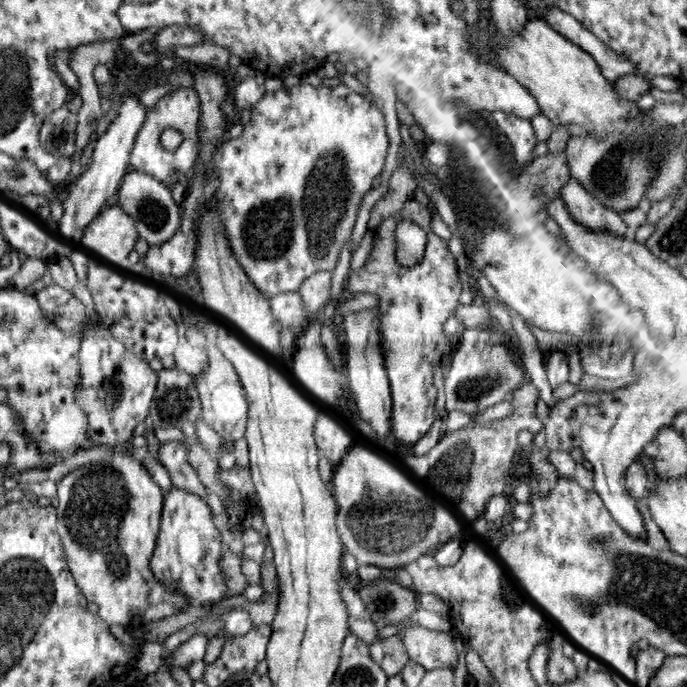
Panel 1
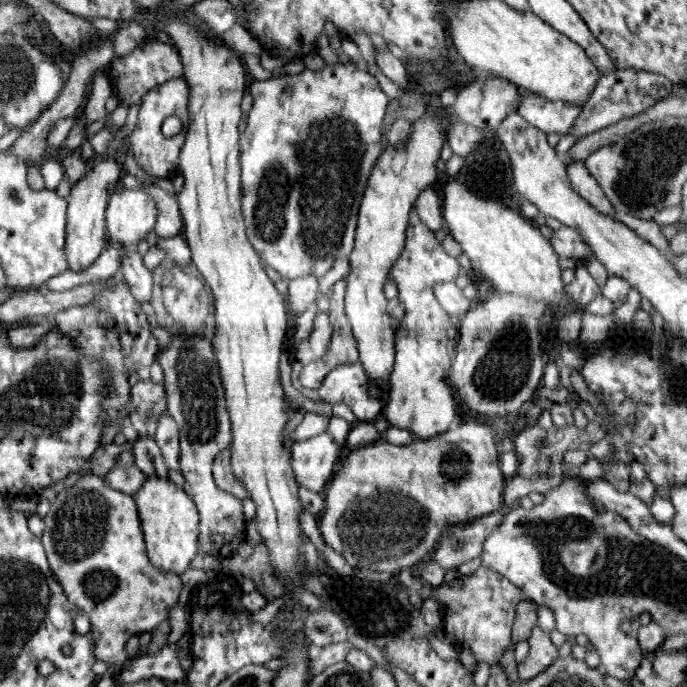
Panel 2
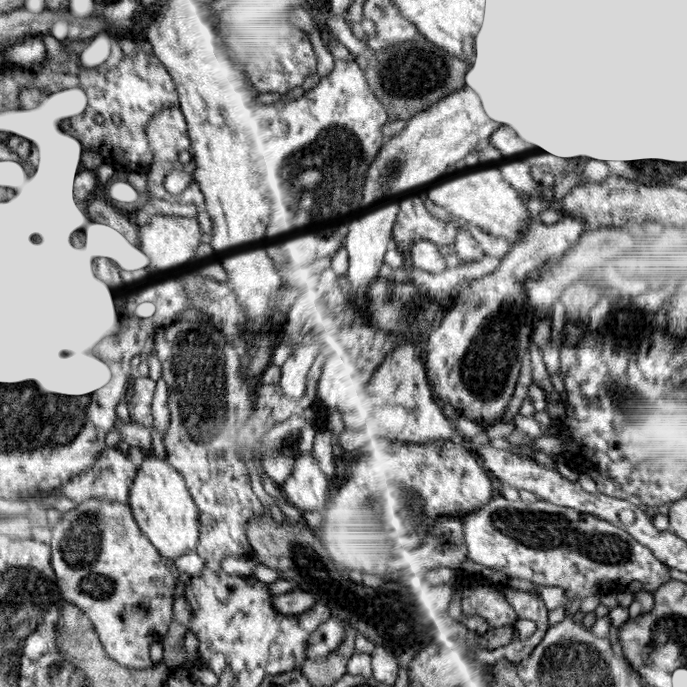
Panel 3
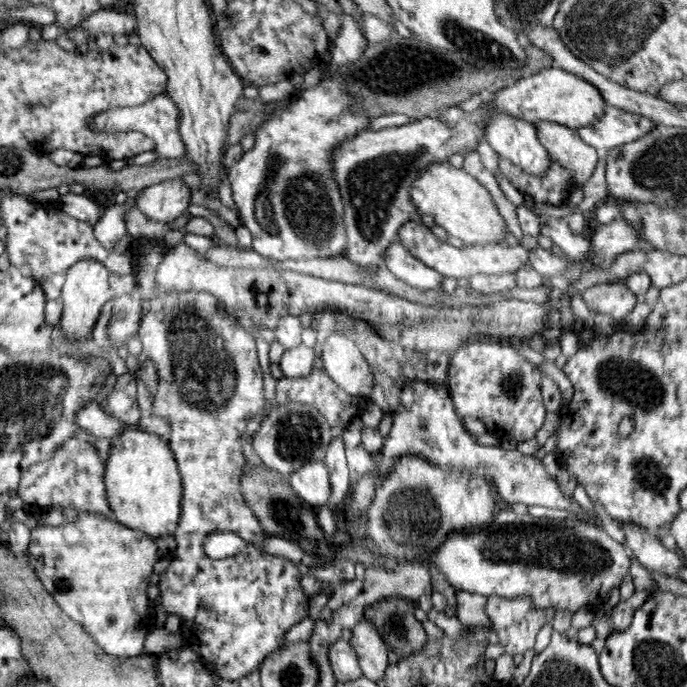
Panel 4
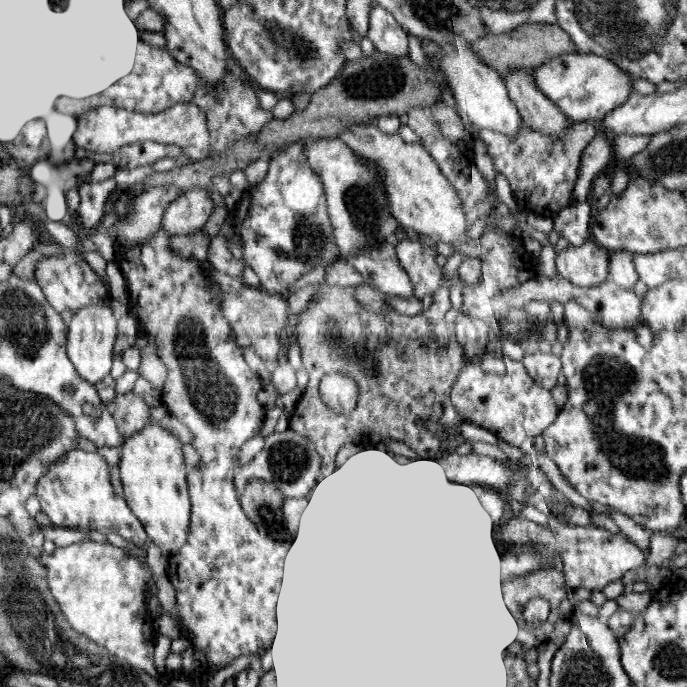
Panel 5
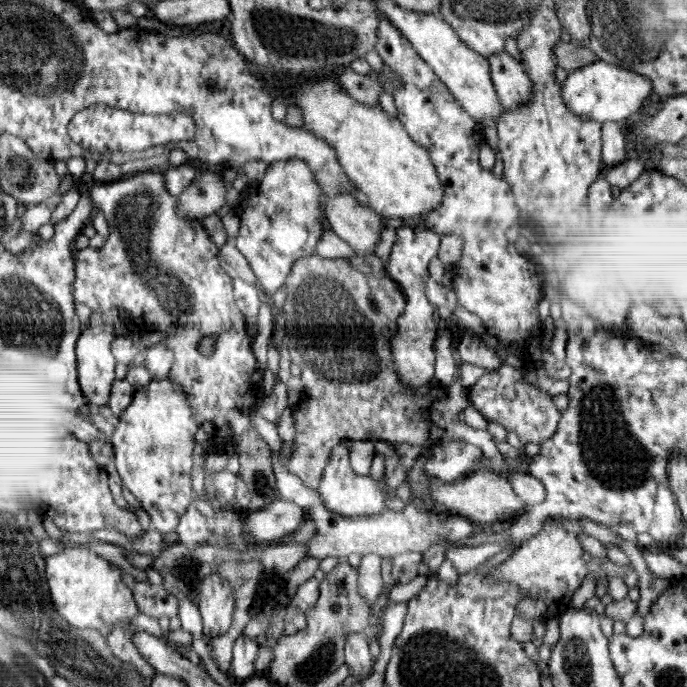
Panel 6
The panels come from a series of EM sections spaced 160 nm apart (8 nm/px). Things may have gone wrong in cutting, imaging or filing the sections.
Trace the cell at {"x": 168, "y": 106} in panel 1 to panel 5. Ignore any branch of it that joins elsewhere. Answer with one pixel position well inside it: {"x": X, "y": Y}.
{"x": 106, "y": 130}

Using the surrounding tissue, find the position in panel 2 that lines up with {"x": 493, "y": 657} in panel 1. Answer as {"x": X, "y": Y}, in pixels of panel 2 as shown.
{"x": 477, "y": 665}

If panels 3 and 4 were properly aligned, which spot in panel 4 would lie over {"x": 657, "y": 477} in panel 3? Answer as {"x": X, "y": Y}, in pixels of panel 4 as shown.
{"x": 662, "y": 474}

